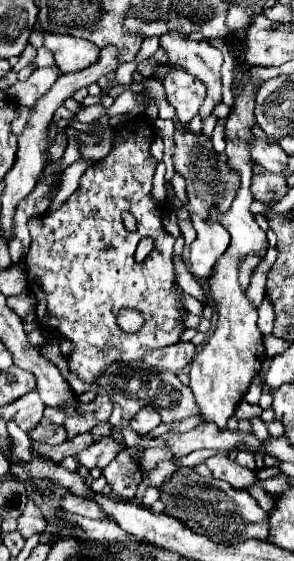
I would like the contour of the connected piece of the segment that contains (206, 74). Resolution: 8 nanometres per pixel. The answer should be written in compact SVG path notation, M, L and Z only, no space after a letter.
M163 34L161 44L167 50L169 58L179 58L179 62L187 66L189 74L193 74L205 84L207 96L199 114L201 118L207 118L223 98L223 92L221 92L223 90L223 84L221 84L223 52L205 40L199 42L187 40L185 36L179 36L179 34Z

